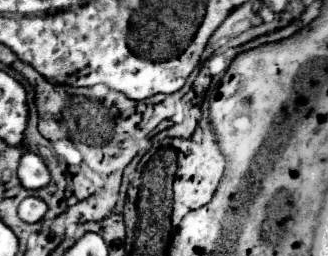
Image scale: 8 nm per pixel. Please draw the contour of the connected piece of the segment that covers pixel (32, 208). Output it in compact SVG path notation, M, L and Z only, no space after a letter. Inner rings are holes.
M25 198L19 204L19 218L23 222L39 222L45 212L47 212L47 206L39 198Z

